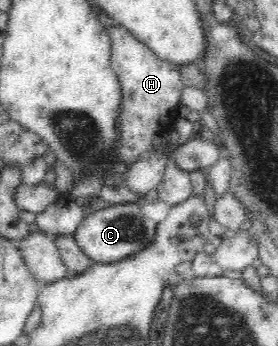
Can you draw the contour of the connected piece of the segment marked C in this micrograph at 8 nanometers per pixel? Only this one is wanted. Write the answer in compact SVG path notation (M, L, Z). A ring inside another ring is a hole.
M128 202L109 206L84 216L74 238L86 257L97 264L108 264L123 261L143 251L145 247L151 247L155 243L155 235L157 235L157 223L149 219L139 205Z

